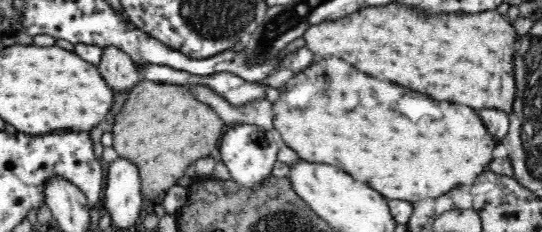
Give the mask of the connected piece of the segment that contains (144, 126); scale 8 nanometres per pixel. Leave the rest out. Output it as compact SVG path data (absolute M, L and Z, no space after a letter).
M146 79L139 82L129 92L122 110L116 116L110 134L118 156L128 159L138 167L143 202L149 201L154 204L154 198L158 194L166 194L169 188L176 185L178 178L183 176L190 164L209 156L221 141L226 131L224 128L226 124L218 117L218 114L206 103L196 99L187 85L158 83Z

